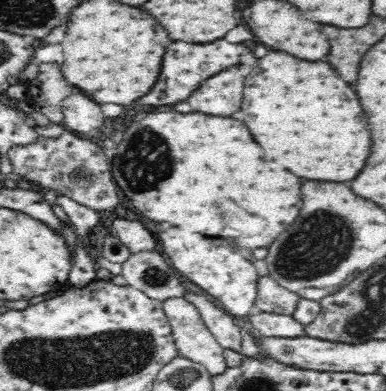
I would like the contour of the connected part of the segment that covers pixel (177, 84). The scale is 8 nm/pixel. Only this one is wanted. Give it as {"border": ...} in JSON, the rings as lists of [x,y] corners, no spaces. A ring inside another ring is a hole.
{"border":[[[218,38],[218,40],[208,42],[208,44],[172,42],[168,46],[168,54],[164,58],[164,70],[160,74],[160,82],[156,82],[156,90],[152,90],[152,94],[148,94],[148,98],[138,100],[136,104],[144,106],[144,108],[158,108],[158,106],[176,104],[176,102],[188,98],[192,94],[192,90],[196,86],[200,86],[200,82],[204,82],[212,74],[240,64],[240,60],[242,60],[242,56],[246,52],[248,52],[248,46],[244,42],[232,44],[232,42],[224,40],[224,38]]]}

